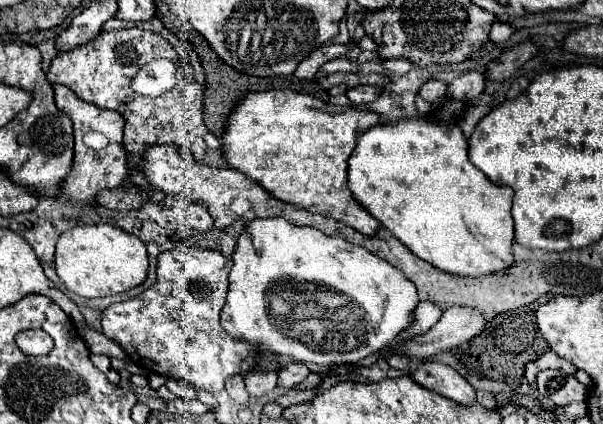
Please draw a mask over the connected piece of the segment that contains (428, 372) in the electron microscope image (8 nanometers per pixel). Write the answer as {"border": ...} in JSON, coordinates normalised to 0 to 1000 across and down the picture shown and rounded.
{"border":[[[705,851],[688,880],[682,880],[682,889],[711,922],[721,922],[761,955],[778,960],[791,946],[788,913],[745,861],[725,851]]]}

